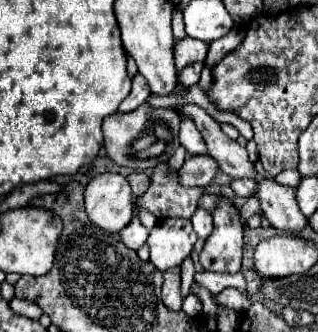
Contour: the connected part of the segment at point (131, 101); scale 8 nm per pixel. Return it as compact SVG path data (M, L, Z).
M141 74L133 76L133 88L131 88L131 94L121 102L119 112L133 112L133 110L139 108L149 96L151 96L151 94L149 94L147 80L141 78Z

